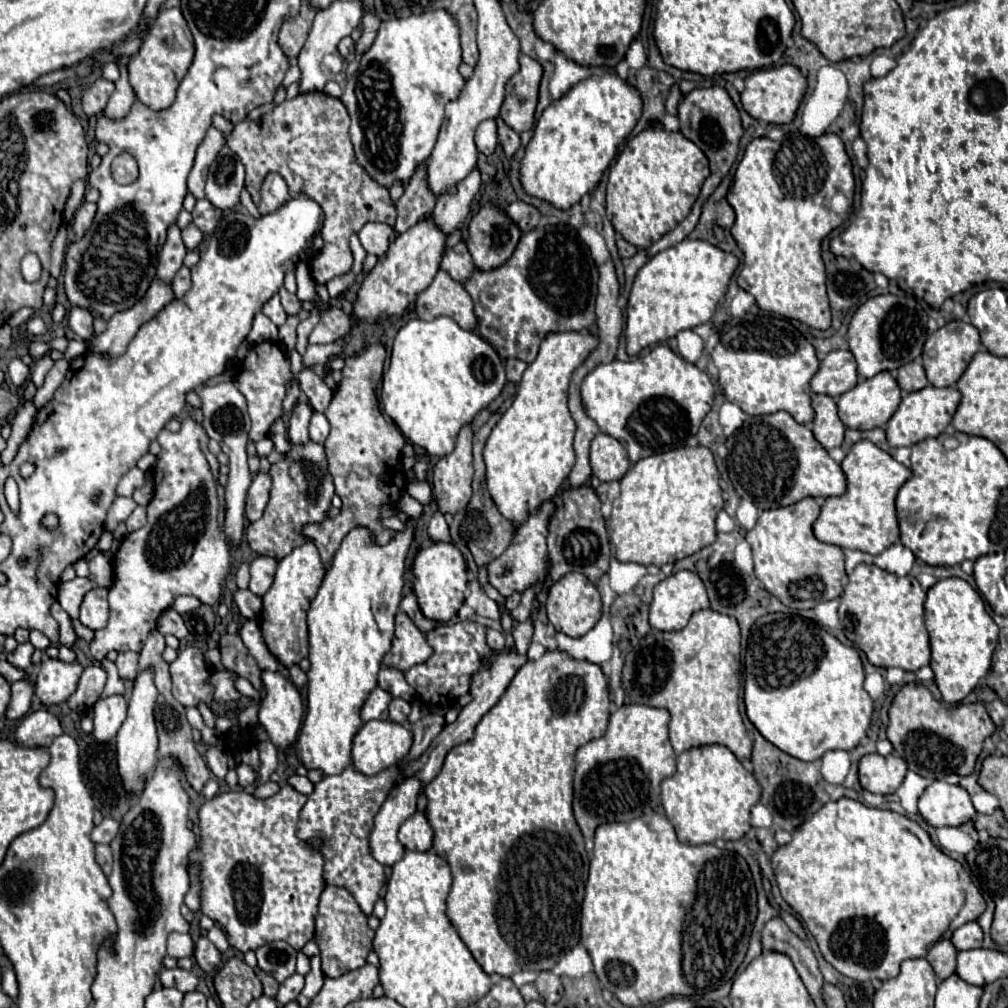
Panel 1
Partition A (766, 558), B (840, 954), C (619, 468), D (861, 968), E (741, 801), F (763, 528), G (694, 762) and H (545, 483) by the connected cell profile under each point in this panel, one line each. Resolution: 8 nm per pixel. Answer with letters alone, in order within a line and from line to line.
A F
B D
C
E G
H

